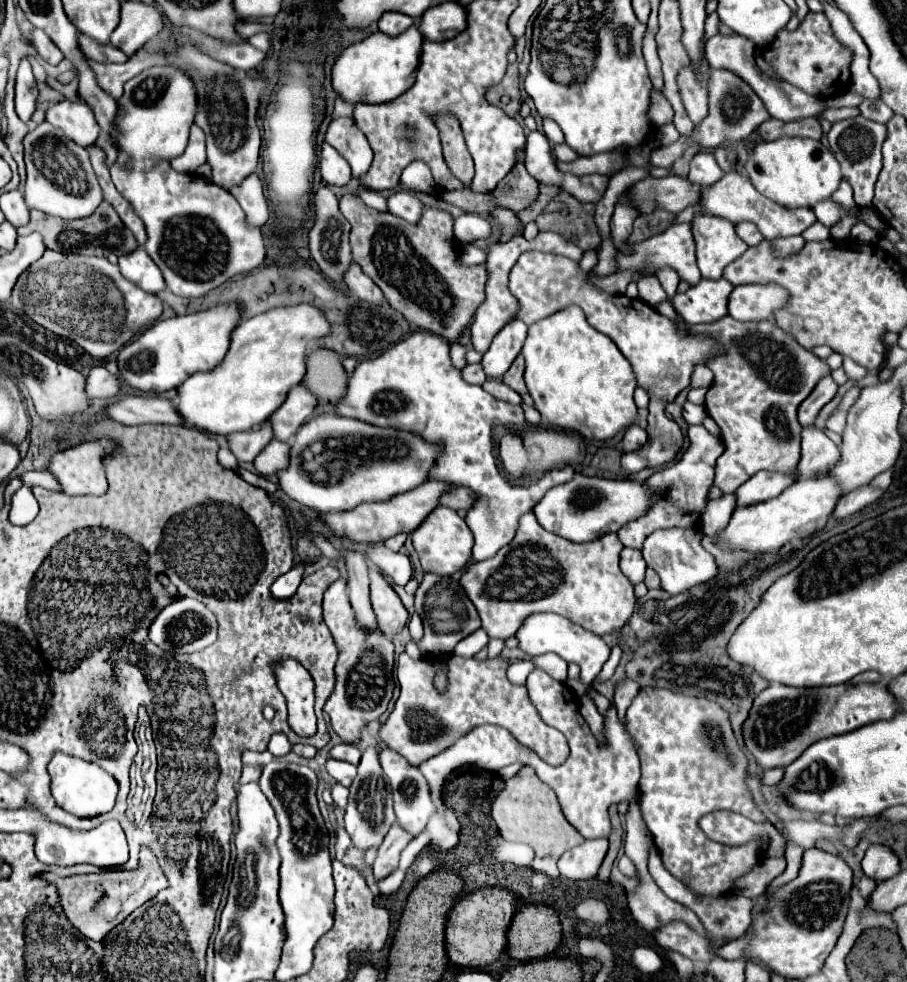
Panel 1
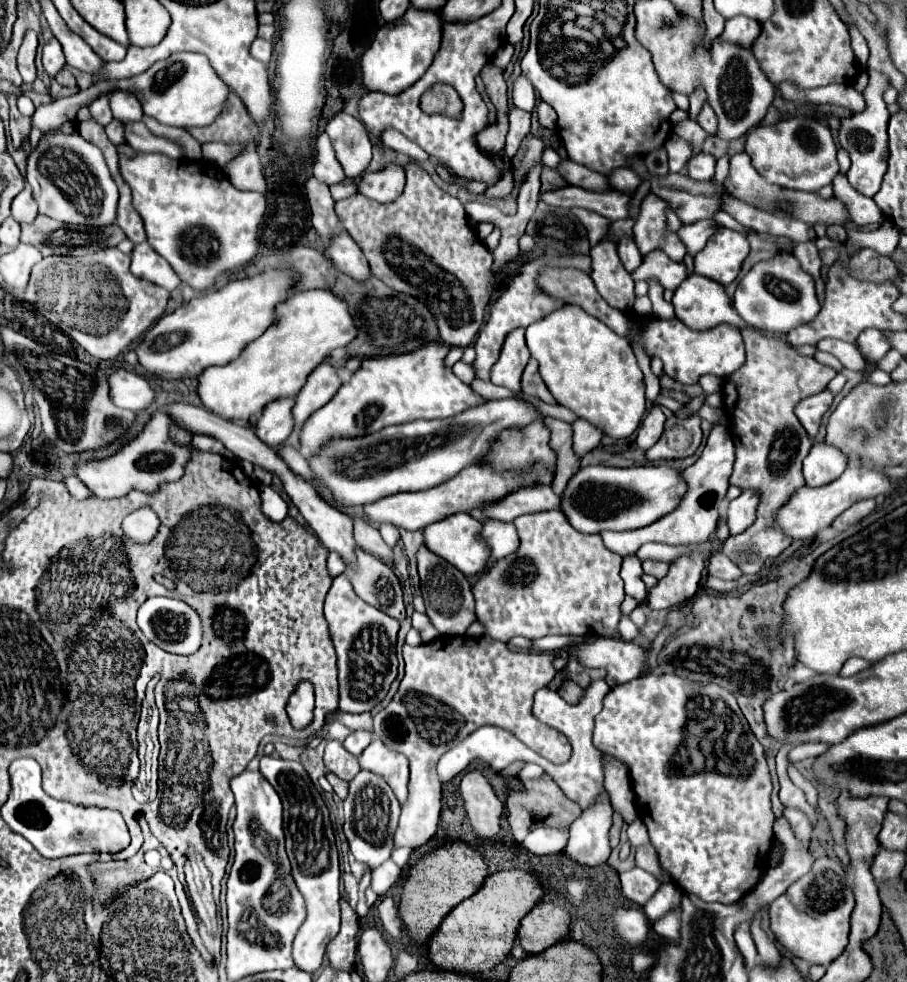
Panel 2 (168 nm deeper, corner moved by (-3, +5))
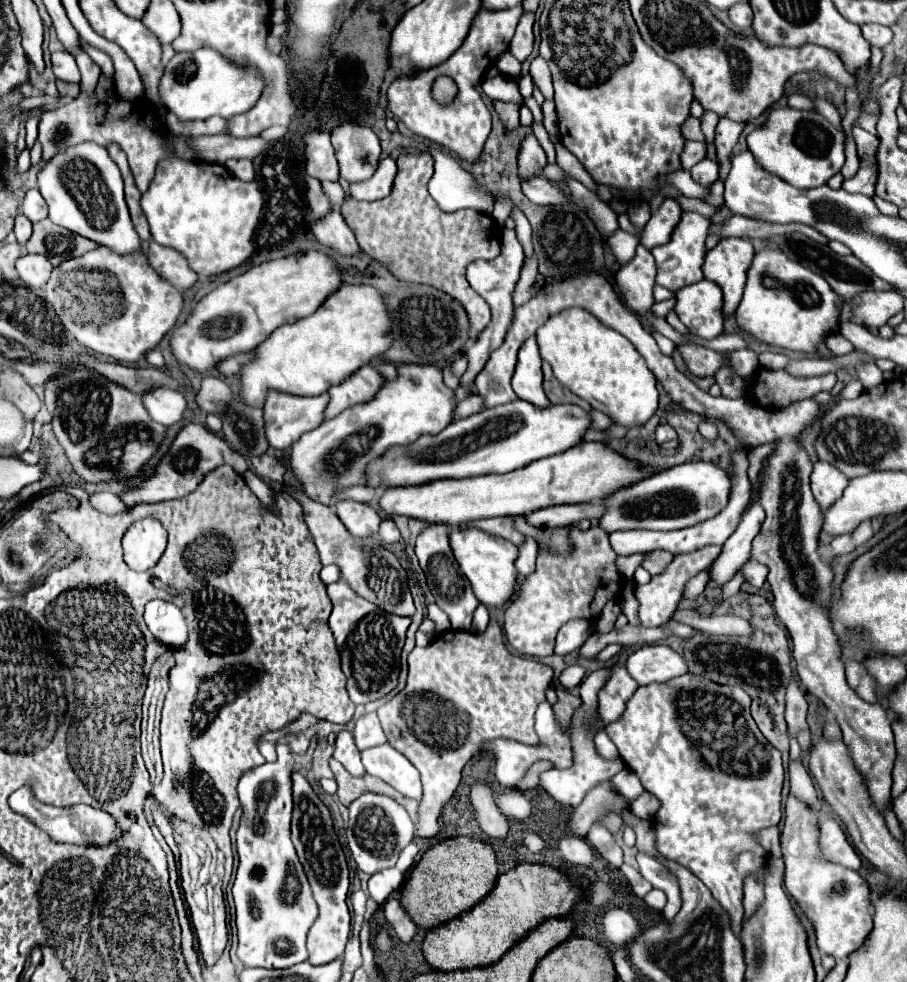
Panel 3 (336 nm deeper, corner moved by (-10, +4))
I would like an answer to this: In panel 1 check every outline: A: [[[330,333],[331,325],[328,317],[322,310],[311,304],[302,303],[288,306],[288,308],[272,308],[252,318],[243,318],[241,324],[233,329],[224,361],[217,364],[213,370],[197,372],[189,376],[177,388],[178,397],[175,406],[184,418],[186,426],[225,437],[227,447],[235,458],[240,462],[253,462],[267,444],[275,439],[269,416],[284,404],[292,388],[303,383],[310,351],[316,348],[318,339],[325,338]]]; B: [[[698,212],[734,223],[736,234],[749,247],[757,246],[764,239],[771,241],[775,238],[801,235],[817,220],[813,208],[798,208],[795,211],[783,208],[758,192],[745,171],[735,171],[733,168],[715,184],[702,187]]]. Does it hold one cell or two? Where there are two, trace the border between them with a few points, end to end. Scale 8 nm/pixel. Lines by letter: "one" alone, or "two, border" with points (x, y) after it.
A: two, border (268, 419), (256, 427), (227, 433), (224, 436)
B: two, border (734, 224), (741, 221), (752, 222), (764, 238)

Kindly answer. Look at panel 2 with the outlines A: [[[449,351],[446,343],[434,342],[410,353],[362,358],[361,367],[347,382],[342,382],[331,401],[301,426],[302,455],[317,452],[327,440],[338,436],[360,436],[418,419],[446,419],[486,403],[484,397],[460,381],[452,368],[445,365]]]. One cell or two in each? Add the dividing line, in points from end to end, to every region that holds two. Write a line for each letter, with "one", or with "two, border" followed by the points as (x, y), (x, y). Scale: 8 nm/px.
A: one

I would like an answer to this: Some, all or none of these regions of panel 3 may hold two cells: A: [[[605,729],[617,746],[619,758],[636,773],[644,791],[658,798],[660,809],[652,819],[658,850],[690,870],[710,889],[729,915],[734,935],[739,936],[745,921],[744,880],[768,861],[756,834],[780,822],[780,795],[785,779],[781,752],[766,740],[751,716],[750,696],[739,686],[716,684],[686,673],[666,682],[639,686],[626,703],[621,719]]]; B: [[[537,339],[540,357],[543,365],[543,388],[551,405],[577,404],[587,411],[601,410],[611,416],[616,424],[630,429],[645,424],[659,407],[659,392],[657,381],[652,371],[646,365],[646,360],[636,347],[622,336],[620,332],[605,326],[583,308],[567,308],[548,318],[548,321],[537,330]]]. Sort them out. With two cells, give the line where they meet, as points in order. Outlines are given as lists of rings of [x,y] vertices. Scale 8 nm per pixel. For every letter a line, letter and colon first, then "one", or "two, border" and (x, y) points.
A: one
B: two, border (543, 361), (549, 365), (551, 372), (558, 381), (587, 401), (593, 408)

